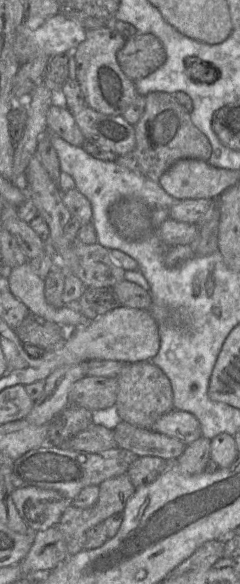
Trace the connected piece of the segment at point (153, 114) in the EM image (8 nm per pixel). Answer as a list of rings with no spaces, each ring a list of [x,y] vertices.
[[[154,91],[145,95],[145,109],[134,125],[134,149],[118,156],[116,163],[159,183],[160,177],[178,160],[198,159],[207,161],[212,148],[208,138],[193,124],[188,112],[173,94]]]

